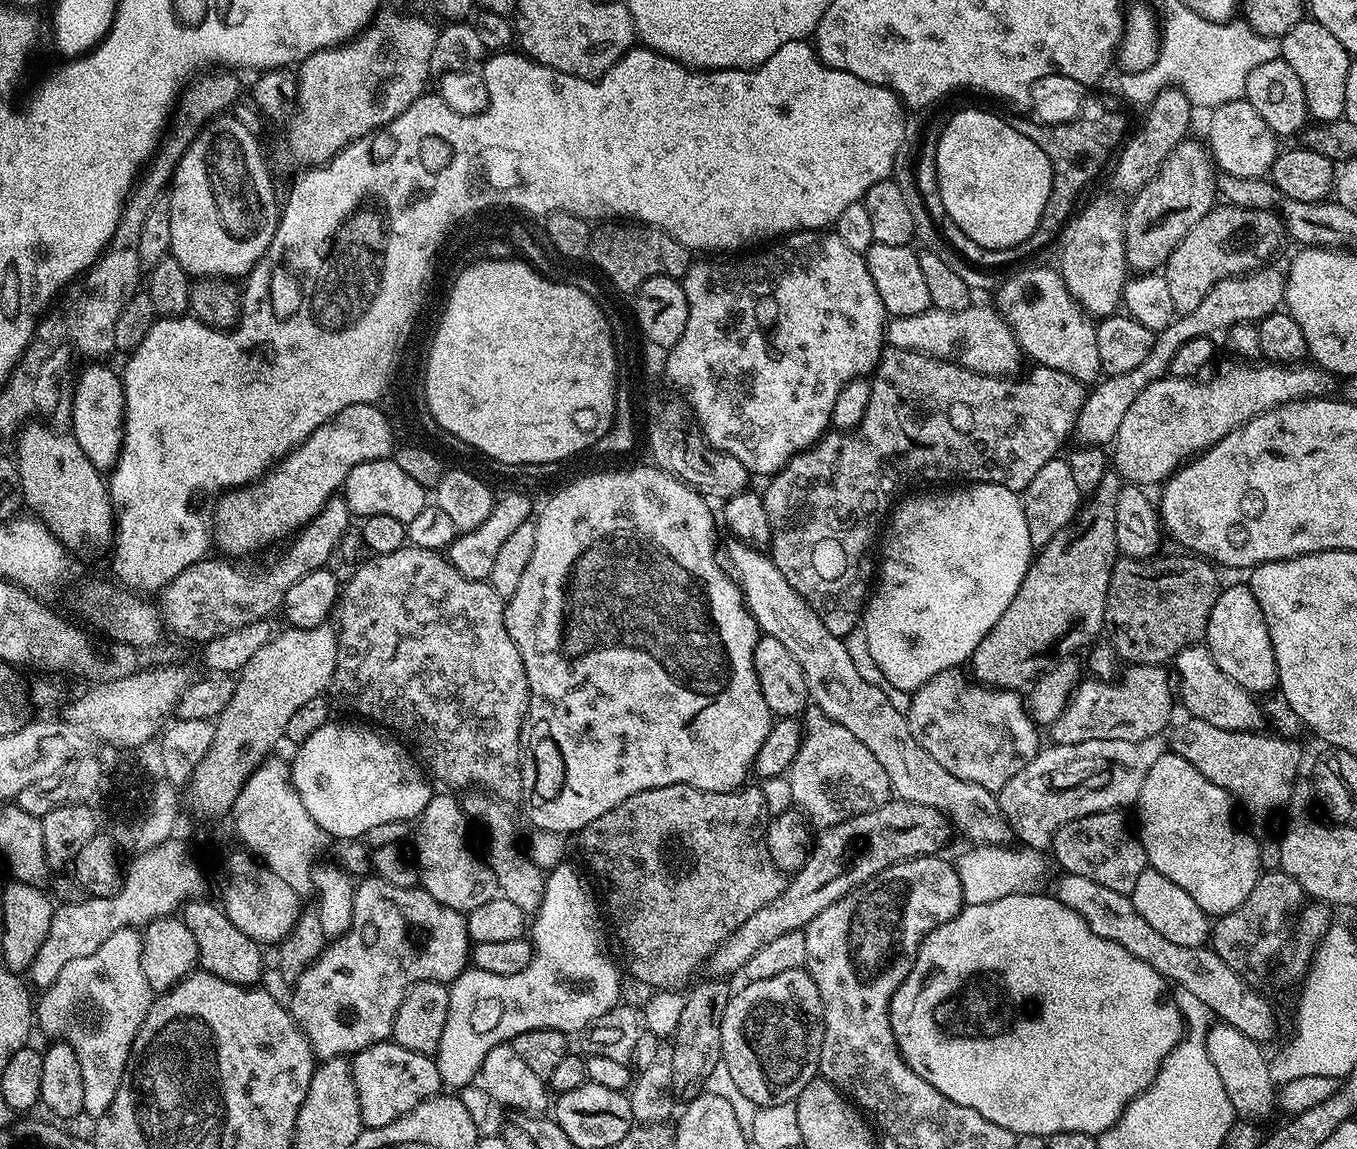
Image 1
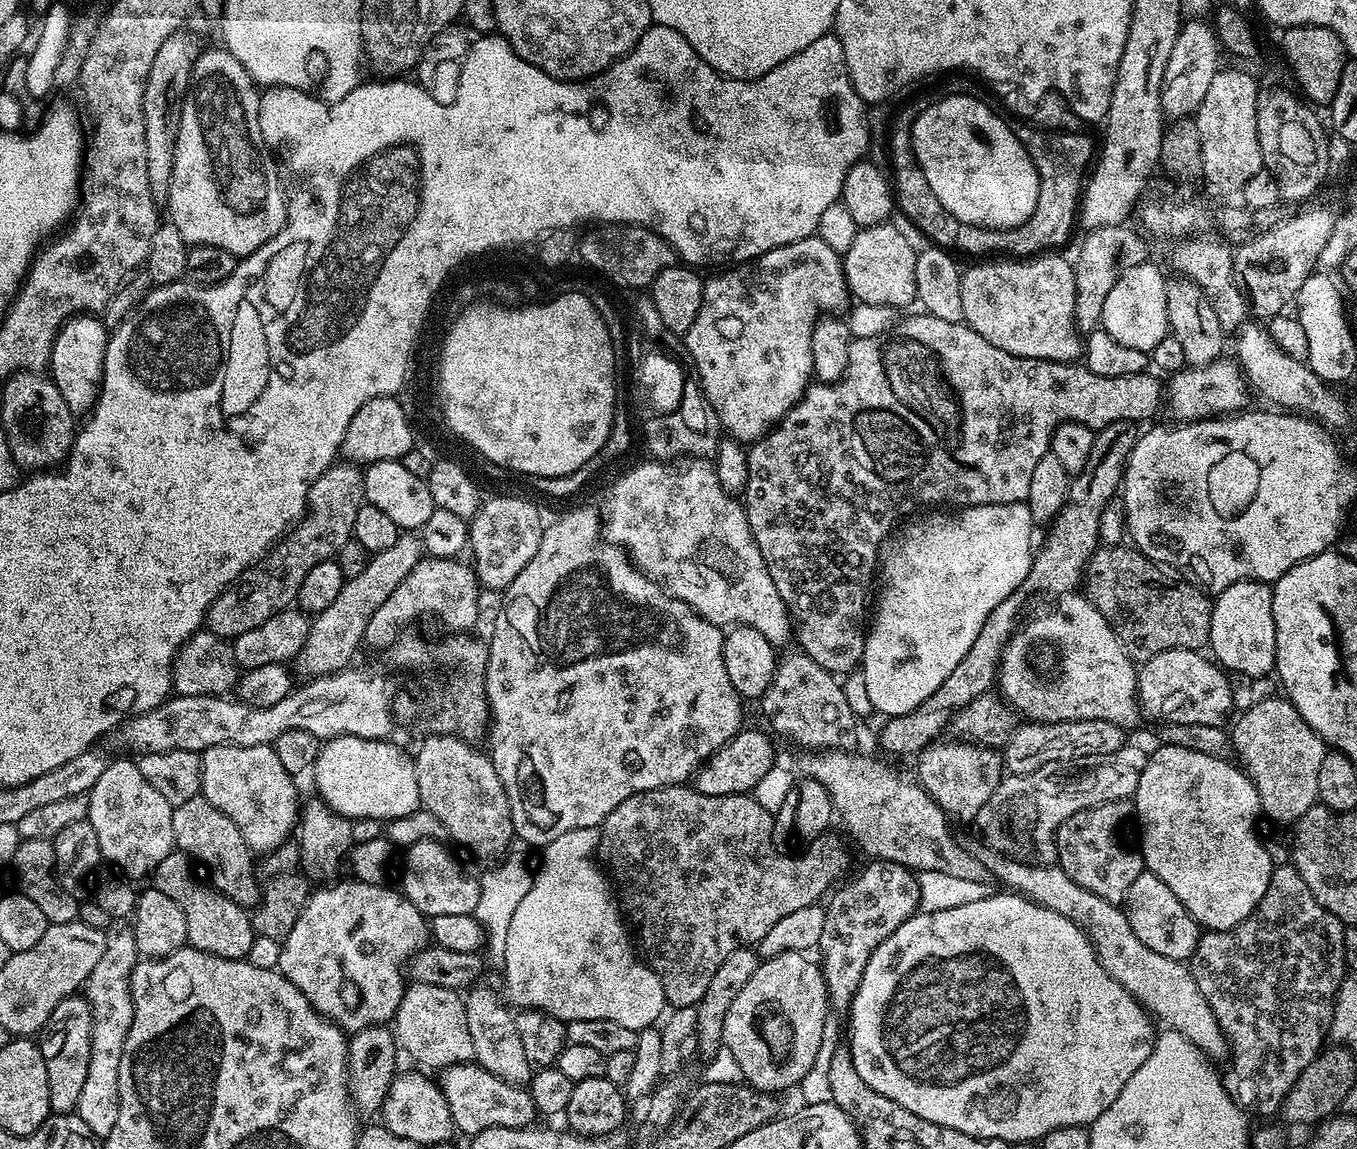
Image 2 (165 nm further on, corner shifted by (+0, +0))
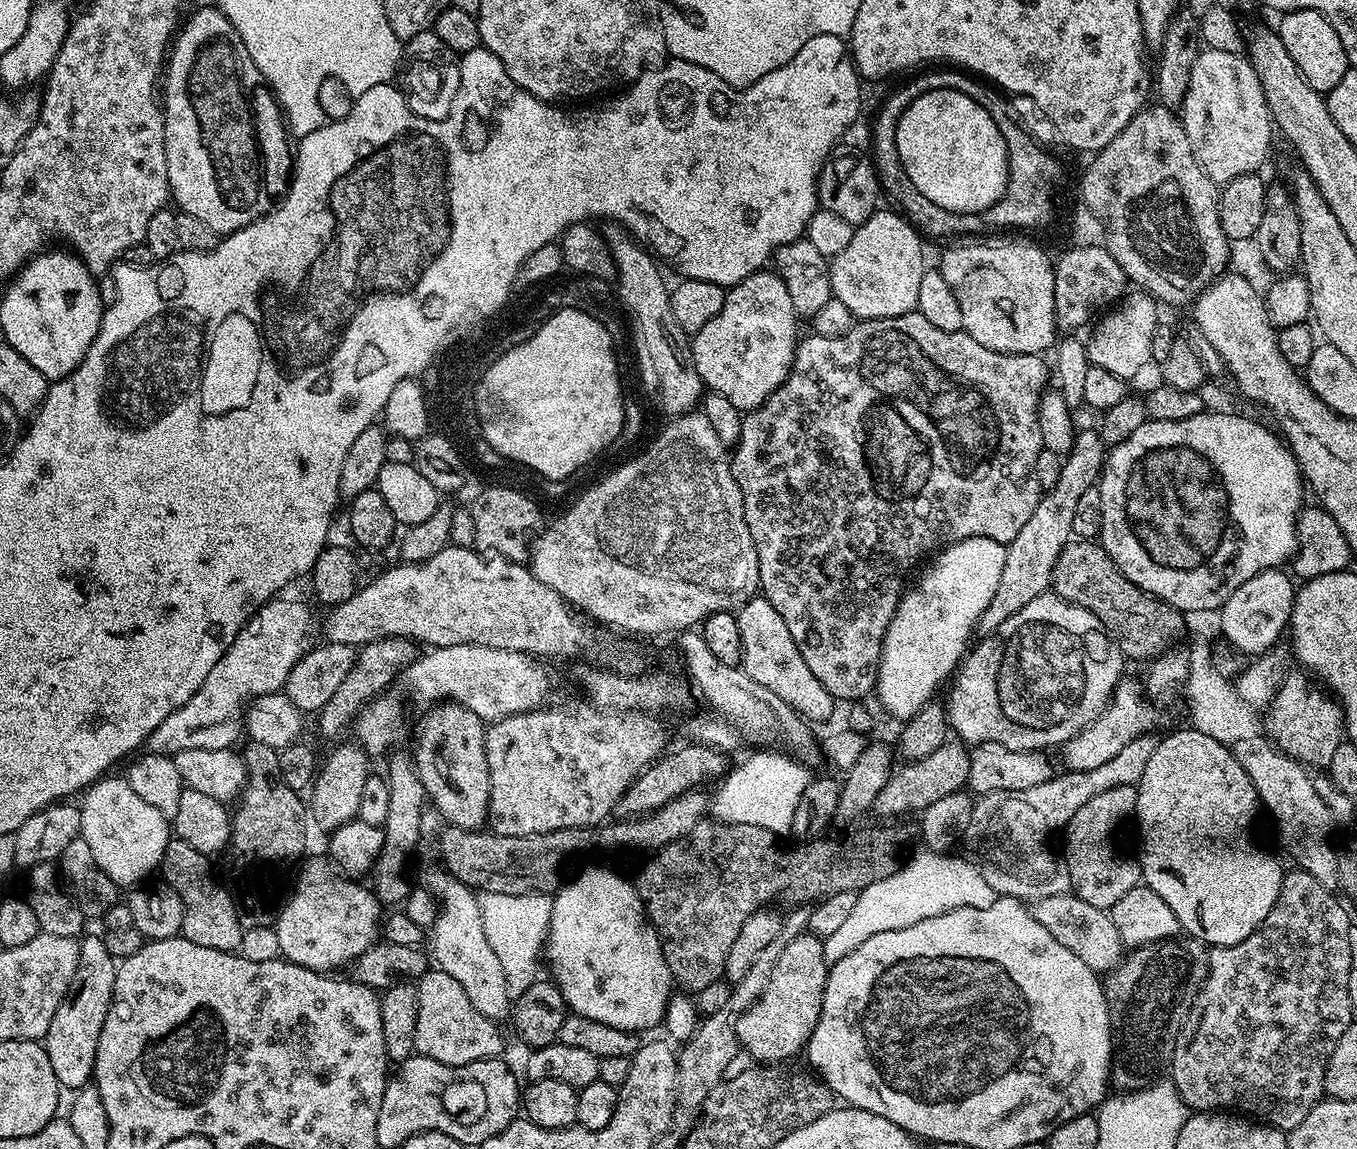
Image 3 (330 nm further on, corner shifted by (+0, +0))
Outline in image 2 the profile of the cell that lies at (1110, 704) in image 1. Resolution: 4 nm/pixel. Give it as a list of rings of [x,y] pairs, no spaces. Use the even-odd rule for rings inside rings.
[[[1071,720],[1070,722],[1024,722],[1013,732],[1002,749],[1004,767],[1013,776],[1030,774],[1050,762],[1075,760],[1082,756],[1101,756],[1125,747],[1125,729],[1105,720]]]

